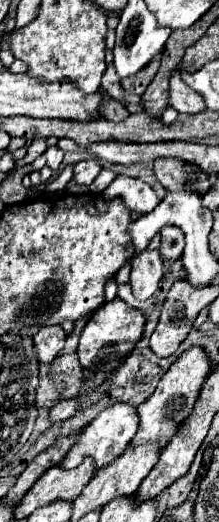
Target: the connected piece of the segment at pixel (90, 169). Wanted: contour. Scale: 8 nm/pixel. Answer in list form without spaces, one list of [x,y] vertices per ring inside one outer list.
[[[81,161],[75,165],[75,175],[73,179],[79,183],[79,185],[91,185],[93,179],[99,175],[99,171],[103,169],[103,165],[99,161]]]

